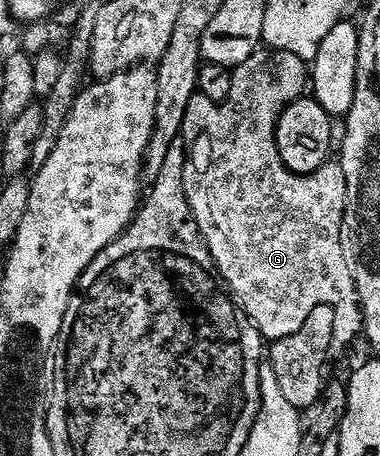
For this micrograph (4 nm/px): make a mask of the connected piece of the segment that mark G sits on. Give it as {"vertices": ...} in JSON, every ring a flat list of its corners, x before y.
{"vertices":[[259,48,250,58,243,60,243,64,239,64,233,70,231,96,229,99,226,102,219,103,198,92,191,100,191,104,187,104,187,116,183,120,183,128,181,129,183,141,187,147,183,184,185,185,185,195,189,201,193,218,197,222,199,232,204,236,205,242,209,246,209,251,215,260,217,270,221,273,221,282,228,287,232,297,239,303,240,309,249,317,250,322,257,327,262,339,268,340,270,343,283,340,287,336,295,336,295,332,299,332,299,328,303,328,303,324,307,324,307,316,311,316,311,312,315,312,315,308,323,308,324,306,340,307,340,302,345,302,348,298,352,299,355,294,353,273,349,267,349,258,345,254,343,241,345,197,347,196,343,168,339,164,334,165,333,174,325,174,326,172,292,174,283,164,277,147,277,125,281,119,282,112,290,104,301,99,306,93,310,82,311,70,302,58,291,56,291,52]]}

